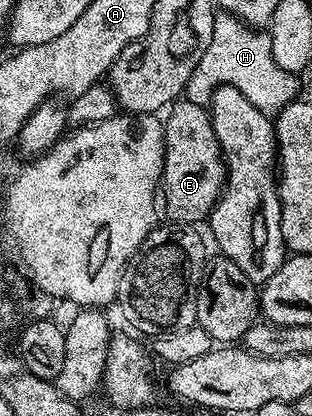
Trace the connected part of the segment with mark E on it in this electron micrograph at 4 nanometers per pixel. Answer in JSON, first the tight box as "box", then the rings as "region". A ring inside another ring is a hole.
{"box":[160,99,226,227],"region":[[[185,99],[175,101],[165,114],[162,134],[166,144],[160,186],[164,209],[166,205],[167,215],[174,220],[171,222],[182,227],[197,226],[197,221],[209,218],[226,185],[226,159],[220,151],[207,106]]]}

